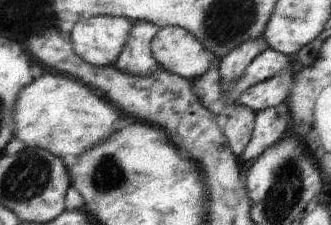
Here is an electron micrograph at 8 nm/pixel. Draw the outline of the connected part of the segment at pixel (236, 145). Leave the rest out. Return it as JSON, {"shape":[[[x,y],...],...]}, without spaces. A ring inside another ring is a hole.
{"shape":[[[234,103],[229,109],[223,133],[227,137],[230,150],[239,157],[247,144],[251,141],[251,134],[253,133],[256,112]]]}

